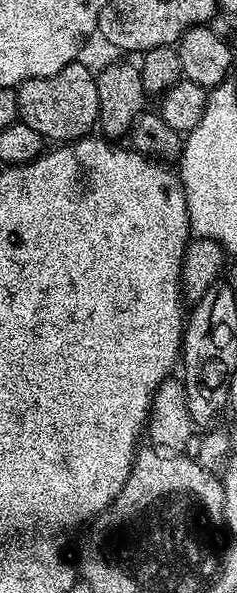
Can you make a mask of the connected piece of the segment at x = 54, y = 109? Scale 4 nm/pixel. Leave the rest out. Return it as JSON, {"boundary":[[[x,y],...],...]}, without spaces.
{"boundary":[[[82,63],[69,64],[48,78],[32,78],[18,85],[19,121],[32,126],[43,141],[81,140],[95,131],[98,123],[98,81],[95,73],[90,73],[89,66]]]}

